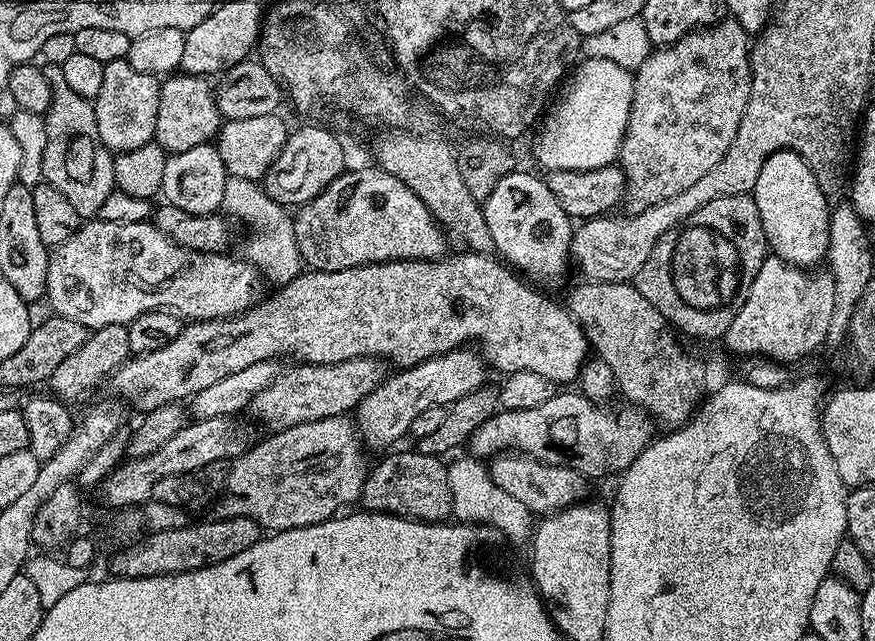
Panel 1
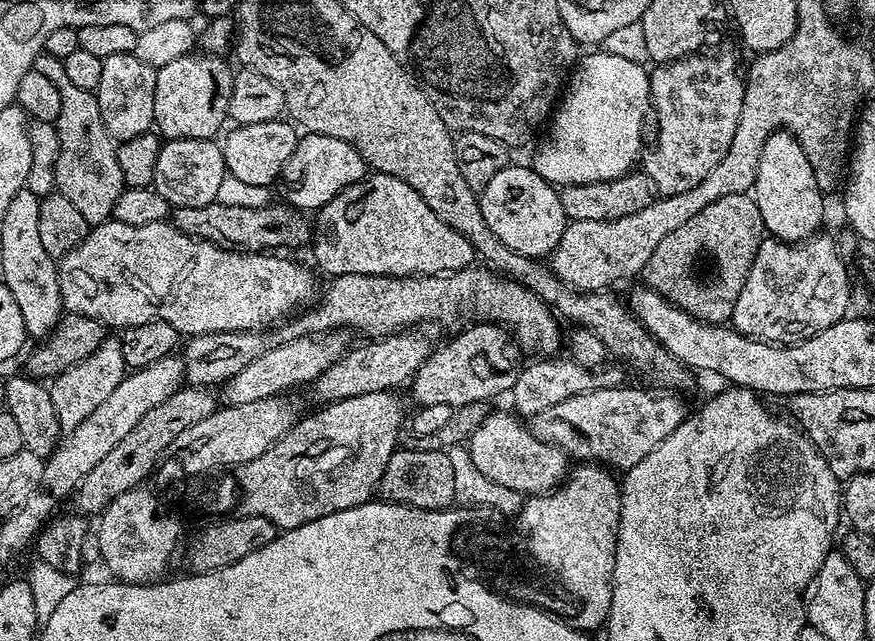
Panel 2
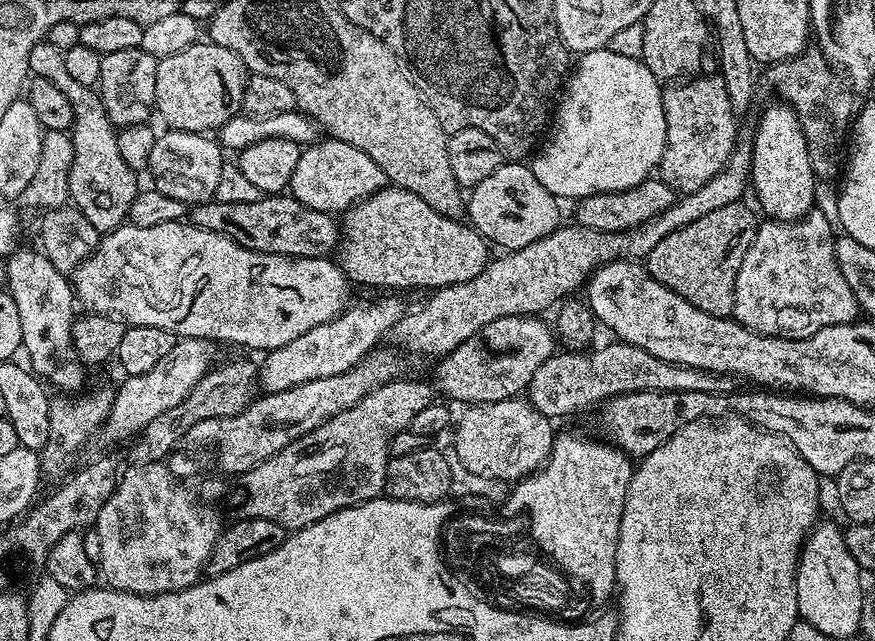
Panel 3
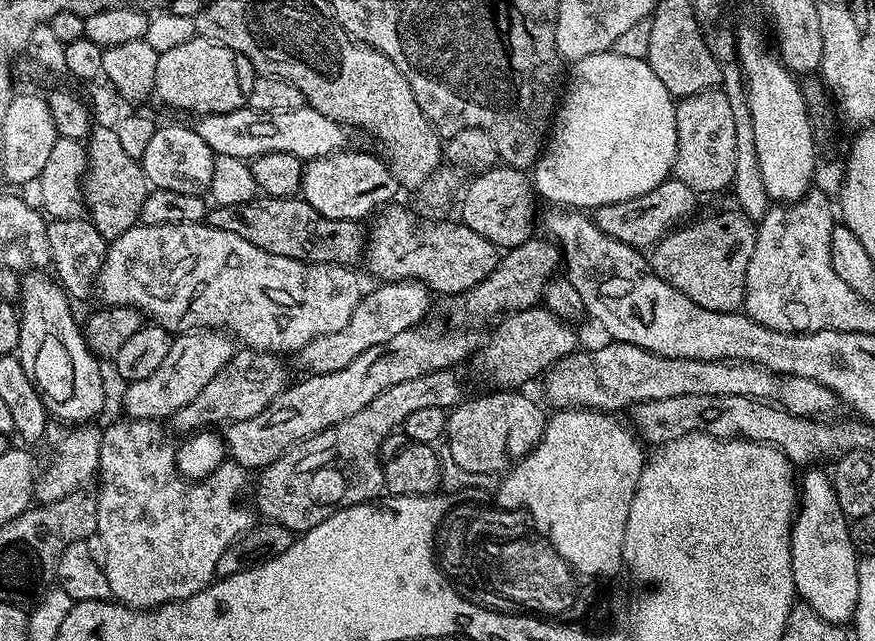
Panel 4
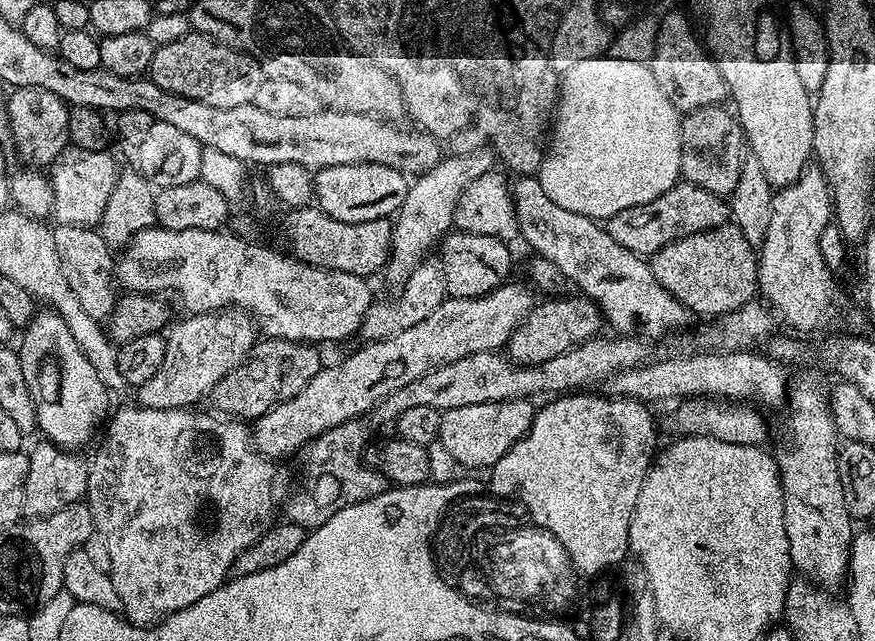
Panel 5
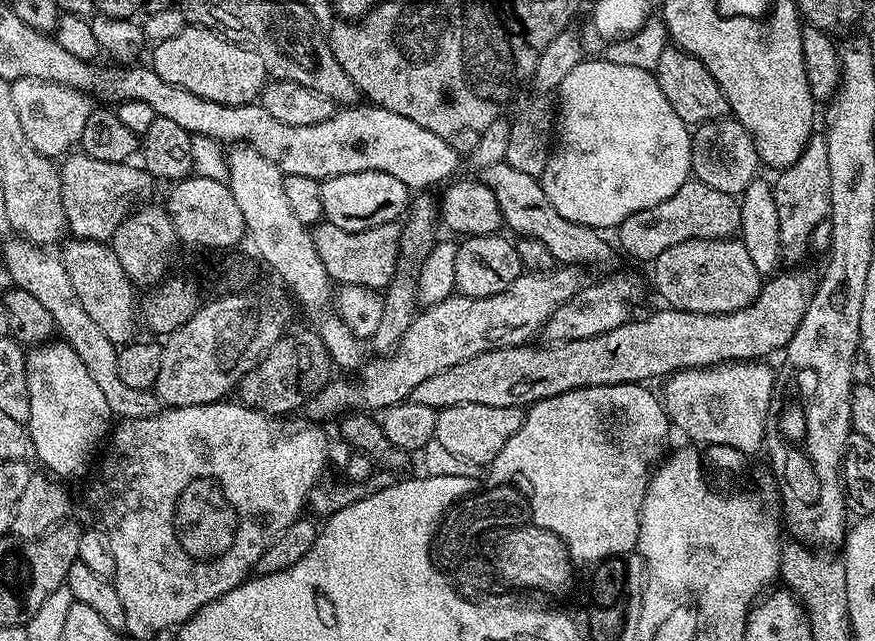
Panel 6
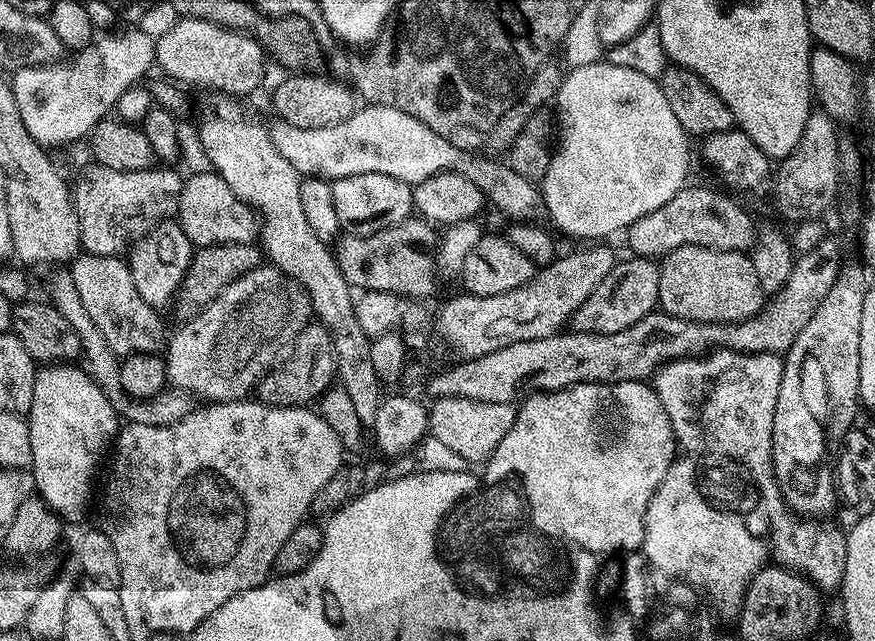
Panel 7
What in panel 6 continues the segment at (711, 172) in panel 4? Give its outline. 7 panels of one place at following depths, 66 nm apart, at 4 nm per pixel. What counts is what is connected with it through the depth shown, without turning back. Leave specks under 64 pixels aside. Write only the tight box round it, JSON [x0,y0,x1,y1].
[692,118,762,198]

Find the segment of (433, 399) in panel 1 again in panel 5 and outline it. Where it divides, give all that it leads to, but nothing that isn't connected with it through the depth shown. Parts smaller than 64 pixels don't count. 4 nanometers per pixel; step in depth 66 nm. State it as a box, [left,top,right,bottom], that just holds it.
[506,294,602,364]

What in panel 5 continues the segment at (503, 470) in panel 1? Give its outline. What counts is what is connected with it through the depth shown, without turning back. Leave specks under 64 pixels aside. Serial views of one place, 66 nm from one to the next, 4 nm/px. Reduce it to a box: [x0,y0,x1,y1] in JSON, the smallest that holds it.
[440,399,537,467]

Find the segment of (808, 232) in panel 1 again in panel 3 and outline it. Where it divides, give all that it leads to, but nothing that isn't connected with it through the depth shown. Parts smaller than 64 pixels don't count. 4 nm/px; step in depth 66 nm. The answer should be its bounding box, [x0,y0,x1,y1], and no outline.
[750,102,818,220]

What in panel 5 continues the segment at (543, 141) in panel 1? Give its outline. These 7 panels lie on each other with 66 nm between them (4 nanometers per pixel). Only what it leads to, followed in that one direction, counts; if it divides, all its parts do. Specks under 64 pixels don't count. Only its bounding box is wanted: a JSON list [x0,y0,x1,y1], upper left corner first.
[538,54,681,222]

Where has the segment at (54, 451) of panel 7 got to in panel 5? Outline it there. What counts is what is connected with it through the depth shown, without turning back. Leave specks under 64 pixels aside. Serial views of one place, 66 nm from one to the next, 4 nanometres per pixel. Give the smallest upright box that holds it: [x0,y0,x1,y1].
[18,311,109,450]

